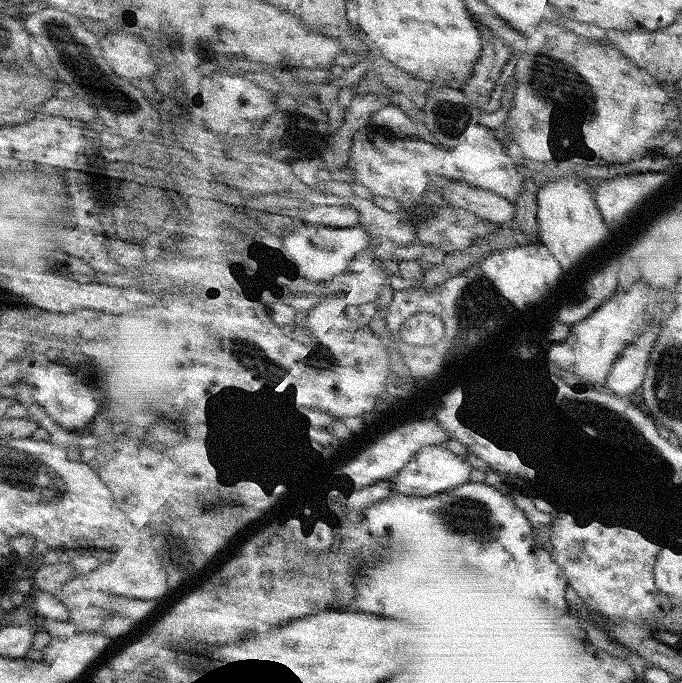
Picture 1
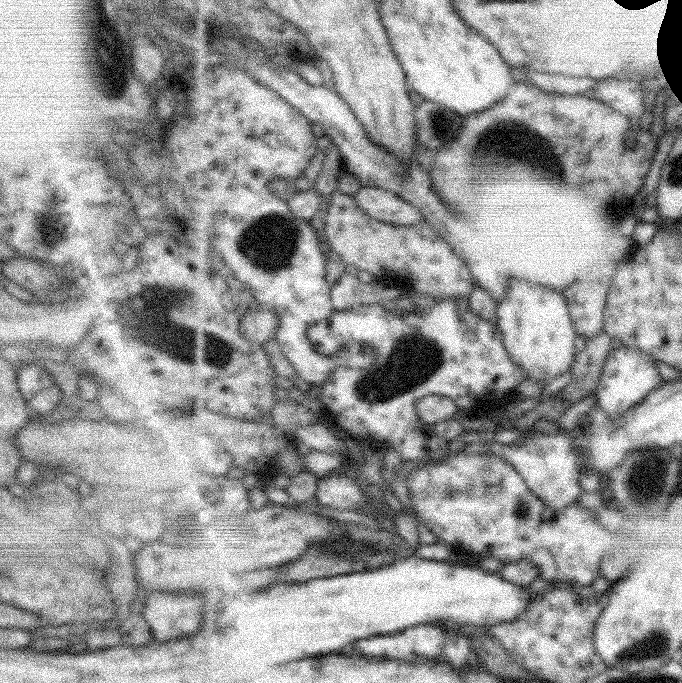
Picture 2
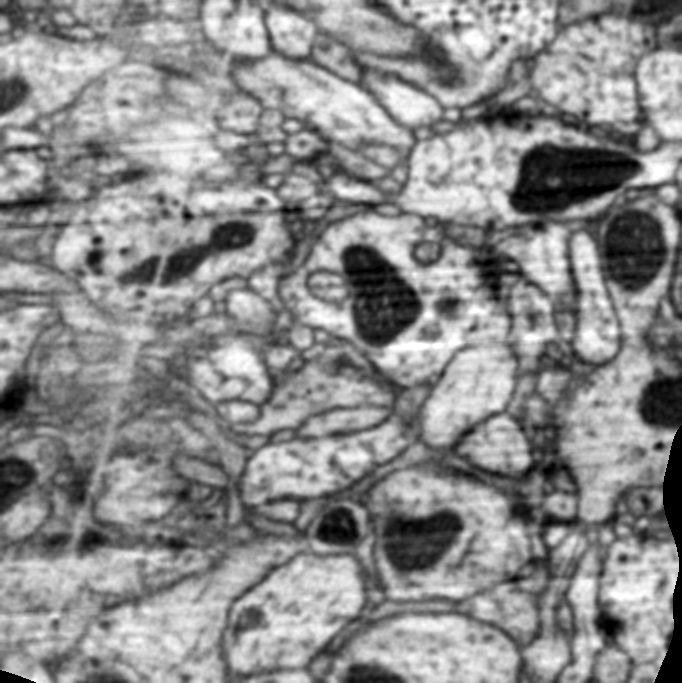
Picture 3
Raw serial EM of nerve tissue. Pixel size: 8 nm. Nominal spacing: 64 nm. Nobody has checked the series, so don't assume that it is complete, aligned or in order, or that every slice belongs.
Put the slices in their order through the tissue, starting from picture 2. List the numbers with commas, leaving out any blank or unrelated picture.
2, 3, 1

